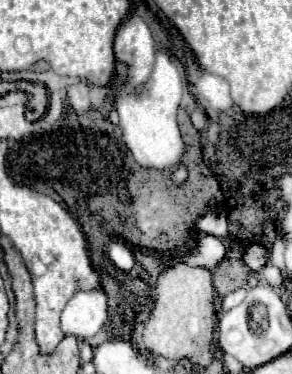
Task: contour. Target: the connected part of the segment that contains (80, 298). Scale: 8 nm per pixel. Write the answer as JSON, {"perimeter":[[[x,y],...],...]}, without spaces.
{"perimeter":[[[79,288],[61,314],[61,328],[65,334],[89,338],[107,318],[107,294],[101,288]]]}

